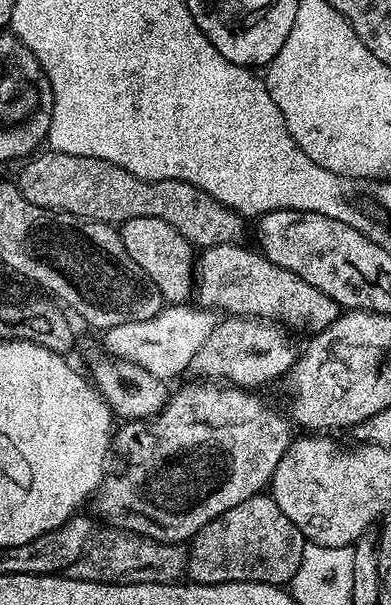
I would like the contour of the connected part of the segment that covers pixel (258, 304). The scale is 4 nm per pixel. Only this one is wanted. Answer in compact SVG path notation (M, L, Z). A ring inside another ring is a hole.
M223 243L199 252L194 263L194 295L199 306L215 309L228 317L266 319L288 329L309 327L312 333L321 331L341 314L342 308L326 297L322 289L314 289L310 281L302 281L302 277L290 273L290 269L274 265L274 261L260 254L259 250L244 246Z

